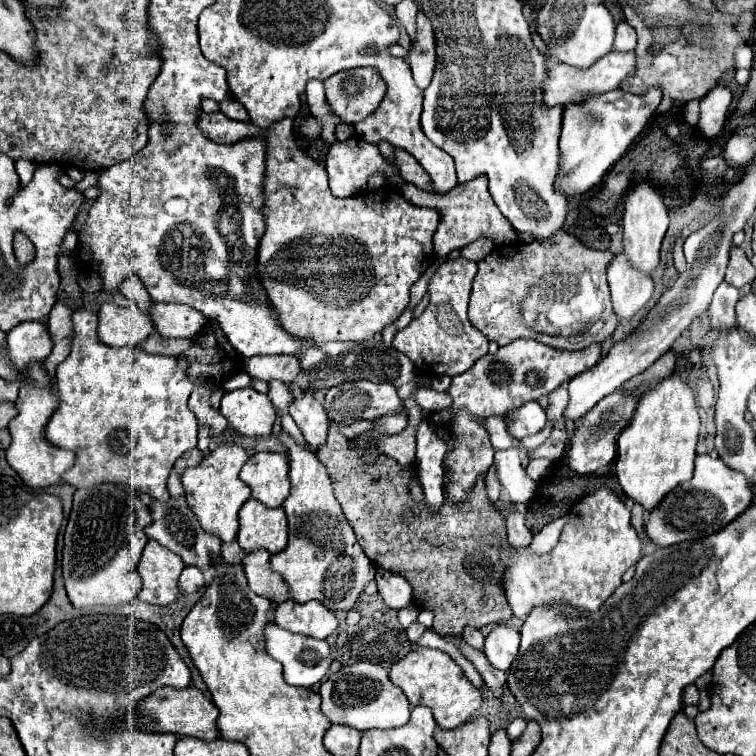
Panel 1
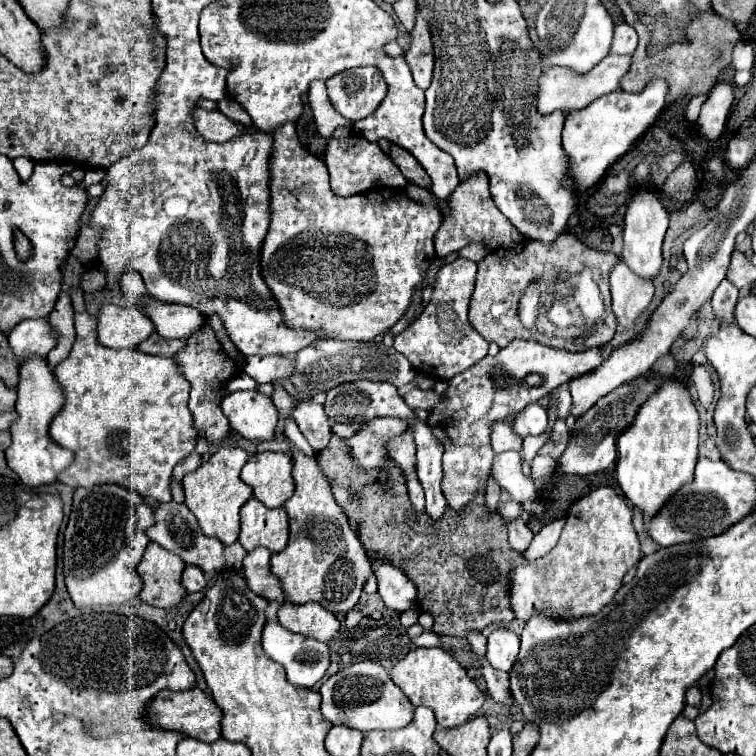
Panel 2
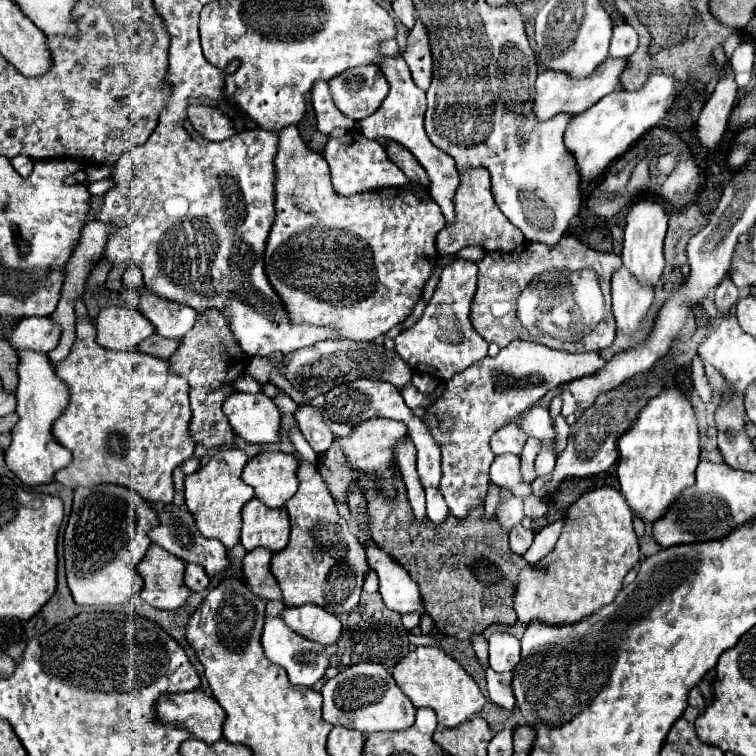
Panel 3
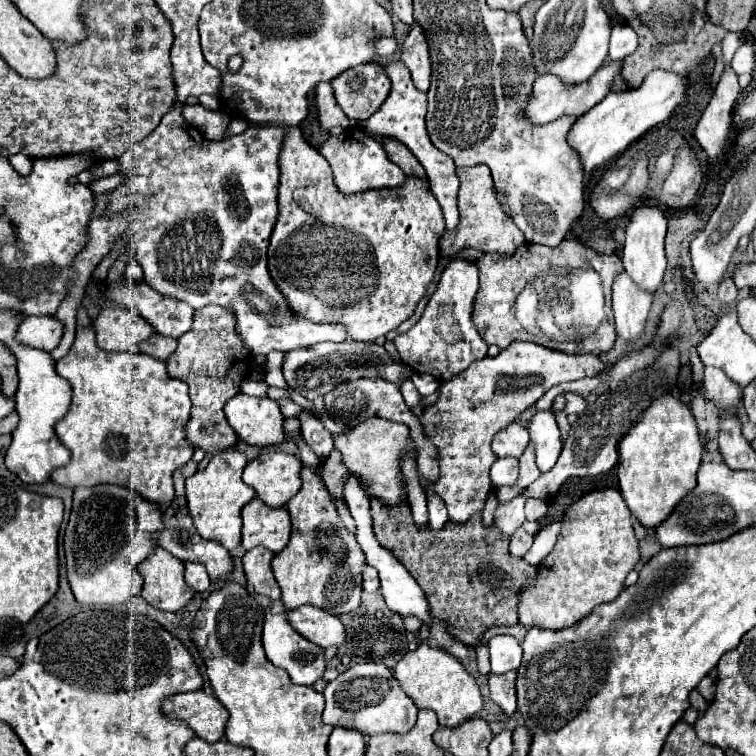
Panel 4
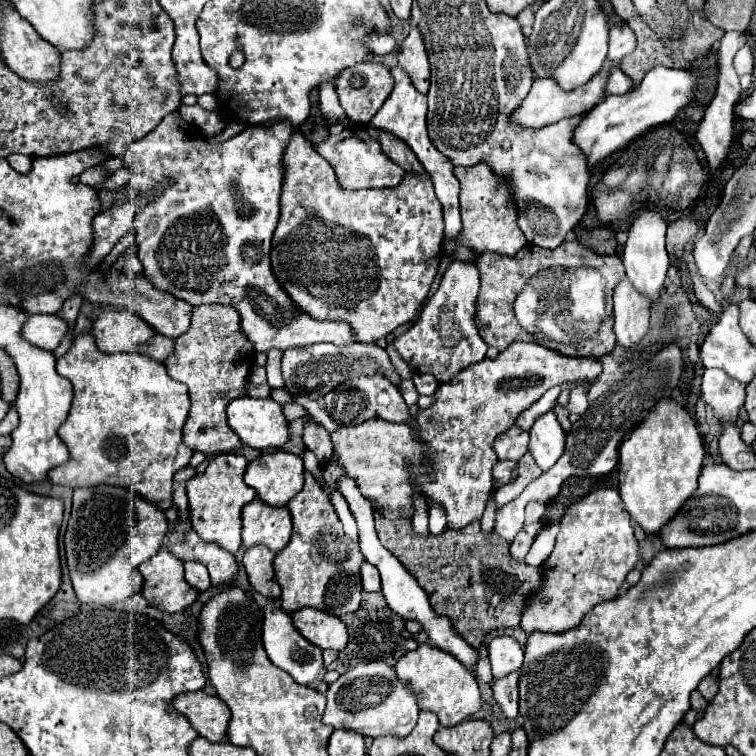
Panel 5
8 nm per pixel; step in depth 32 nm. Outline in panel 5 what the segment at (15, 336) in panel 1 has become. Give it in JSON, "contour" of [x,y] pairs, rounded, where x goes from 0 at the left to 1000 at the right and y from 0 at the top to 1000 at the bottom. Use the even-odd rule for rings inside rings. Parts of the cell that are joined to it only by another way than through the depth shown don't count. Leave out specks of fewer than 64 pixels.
{"contour":[[[40,418],[29,431],[29,447],[56,463],[71,463],[82,444],[87,442],[90,431],[77,418]]]}

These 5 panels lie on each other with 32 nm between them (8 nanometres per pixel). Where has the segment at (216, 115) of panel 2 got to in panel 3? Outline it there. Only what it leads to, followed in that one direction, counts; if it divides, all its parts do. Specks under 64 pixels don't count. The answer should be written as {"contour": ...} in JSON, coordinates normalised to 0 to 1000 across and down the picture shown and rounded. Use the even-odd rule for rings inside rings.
{"contour":[[[257,138],[249,143],[249,156],[254,167],[259,169],[259,175],[272,185],[294,188],[312,177],[310,161],[299,151],[294,151],[288,143]]]}

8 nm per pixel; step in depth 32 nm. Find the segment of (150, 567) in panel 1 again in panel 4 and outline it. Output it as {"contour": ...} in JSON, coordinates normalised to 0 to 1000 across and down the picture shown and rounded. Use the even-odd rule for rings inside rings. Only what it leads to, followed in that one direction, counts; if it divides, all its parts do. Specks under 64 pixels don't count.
{"contour":[[[212,722],[204,725],[183,754],[190,765],[185,786],[209,807],[233,810],[257,788],[257,780],[243,770],[243,743]]]}

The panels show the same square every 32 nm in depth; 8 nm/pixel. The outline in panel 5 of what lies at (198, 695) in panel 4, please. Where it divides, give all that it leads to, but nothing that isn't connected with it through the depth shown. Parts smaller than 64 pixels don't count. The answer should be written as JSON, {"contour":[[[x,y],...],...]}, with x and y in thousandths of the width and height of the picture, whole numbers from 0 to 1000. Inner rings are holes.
{"contour":[[[243,915],[235,918],[225,934],[241,944],[257,966],[275,981],[291,981],[299,974],[299,960],[304,952],[304,939],[288,921],[275,921],[272,915]]]}

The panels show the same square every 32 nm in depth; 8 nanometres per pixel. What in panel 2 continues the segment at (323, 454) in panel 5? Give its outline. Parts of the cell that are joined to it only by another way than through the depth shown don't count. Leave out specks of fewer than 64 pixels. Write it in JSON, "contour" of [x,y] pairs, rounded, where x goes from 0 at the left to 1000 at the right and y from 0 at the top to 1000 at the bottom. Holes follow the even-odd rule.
{"contour":[[[394,526],[384,550],[392,556],[394,566],[399,569],[399,574],[405,577],[405,582],[418,598],[431,593],[437,582],[437,558],[426,534],[418,534],[413,526],[405,529]]]}

